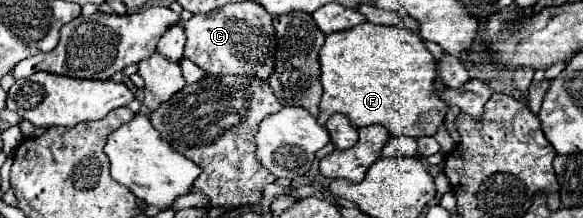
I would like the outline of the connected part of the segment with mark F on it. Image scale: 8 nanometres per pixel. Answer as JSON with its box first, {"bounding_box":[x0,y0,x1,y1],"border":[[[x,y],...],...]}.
{"bounding_box":[319,22,449,136],"border":[[[371,22],[359,24],[349,30],[333,32],[325,38],[325,44],[319,52],[319,64],[321,64],[321,108],[319,108],[319,124],[325,127],[329,116],[333,114],[345,114],[349,122],[355,128],[381,124],[385,126],[391,136],[433,136],[441,120],[445,118],[449,106],[441,102],[433,90],[435,90],[435,58],[431,52],[423,46],[423,40],[399,26],[377,26]]]}

